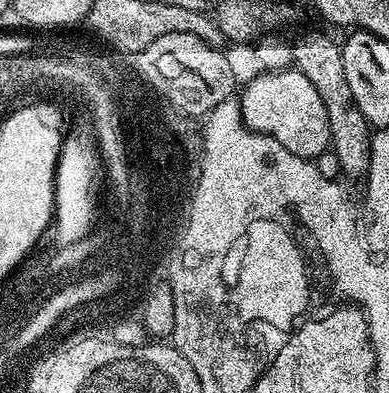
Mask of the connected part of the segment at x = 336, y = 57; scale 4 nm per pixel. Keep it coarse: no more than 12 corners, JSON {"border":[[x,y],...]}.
{"border":[[295,38],[345,178],[367,178],[373,130],[354,103],[338,41]]}

